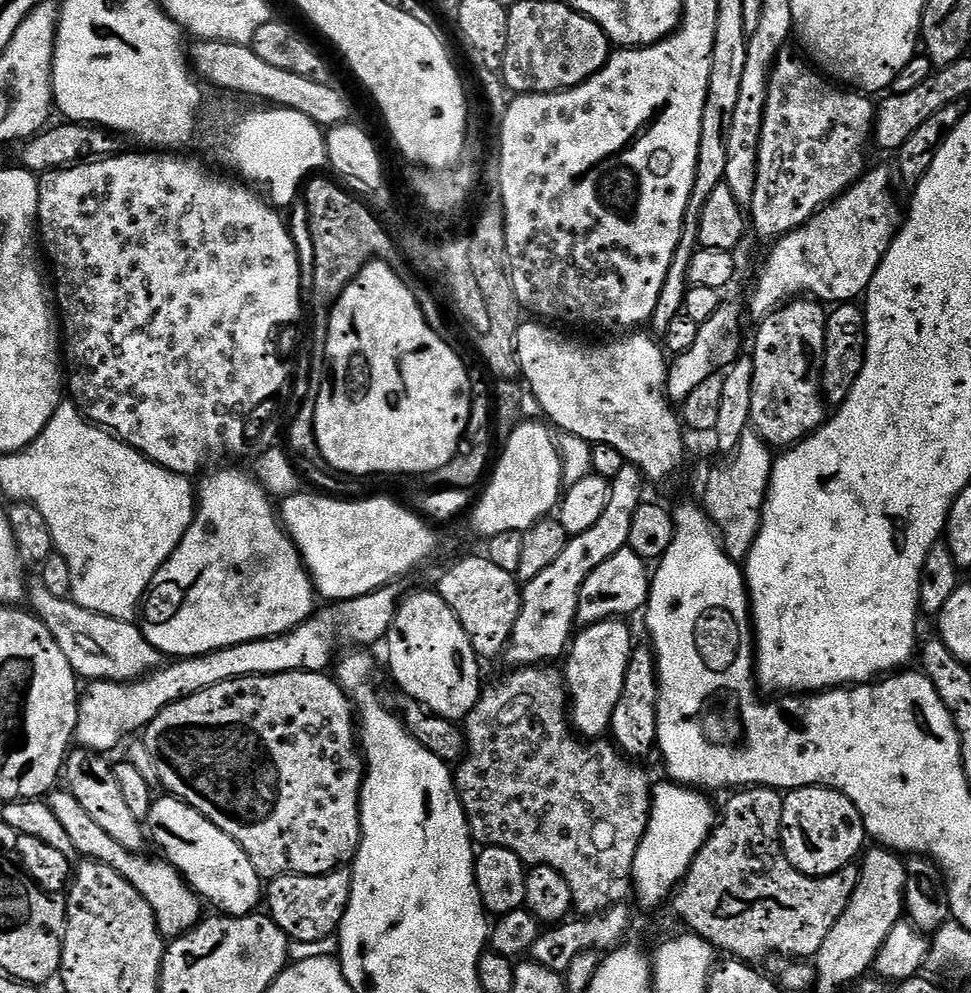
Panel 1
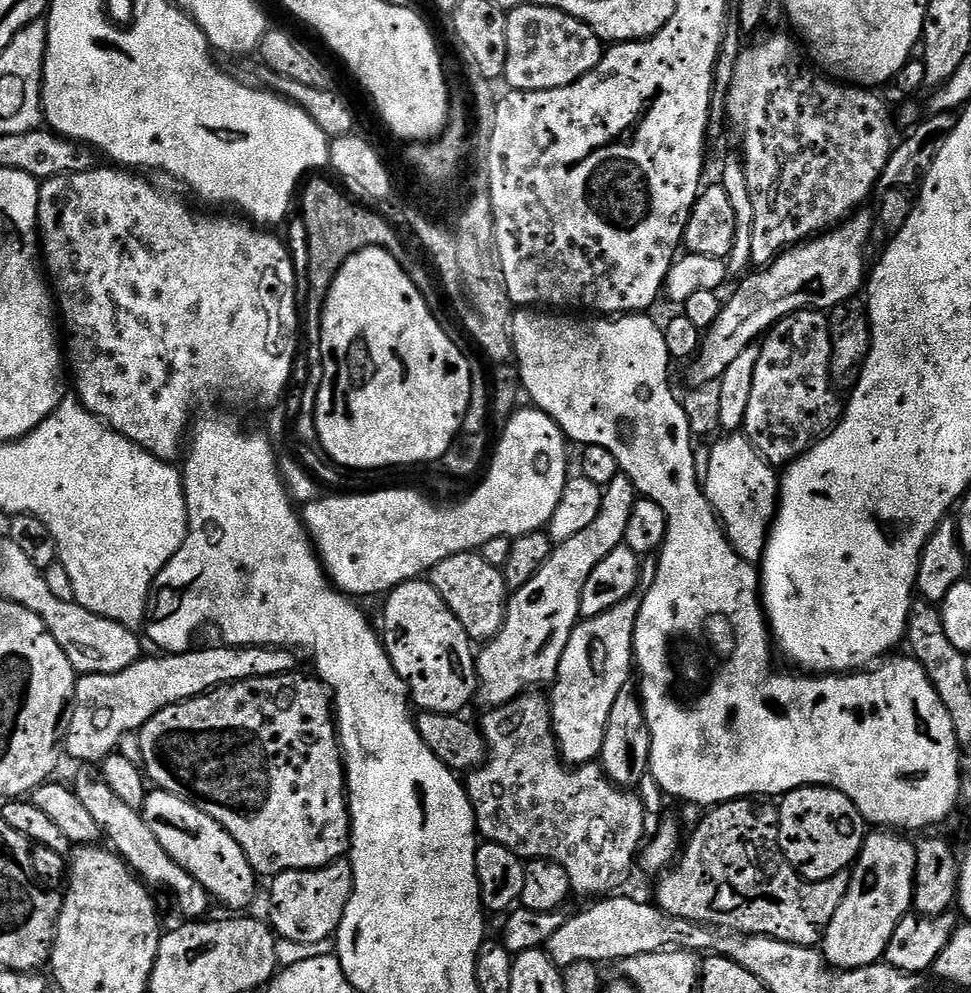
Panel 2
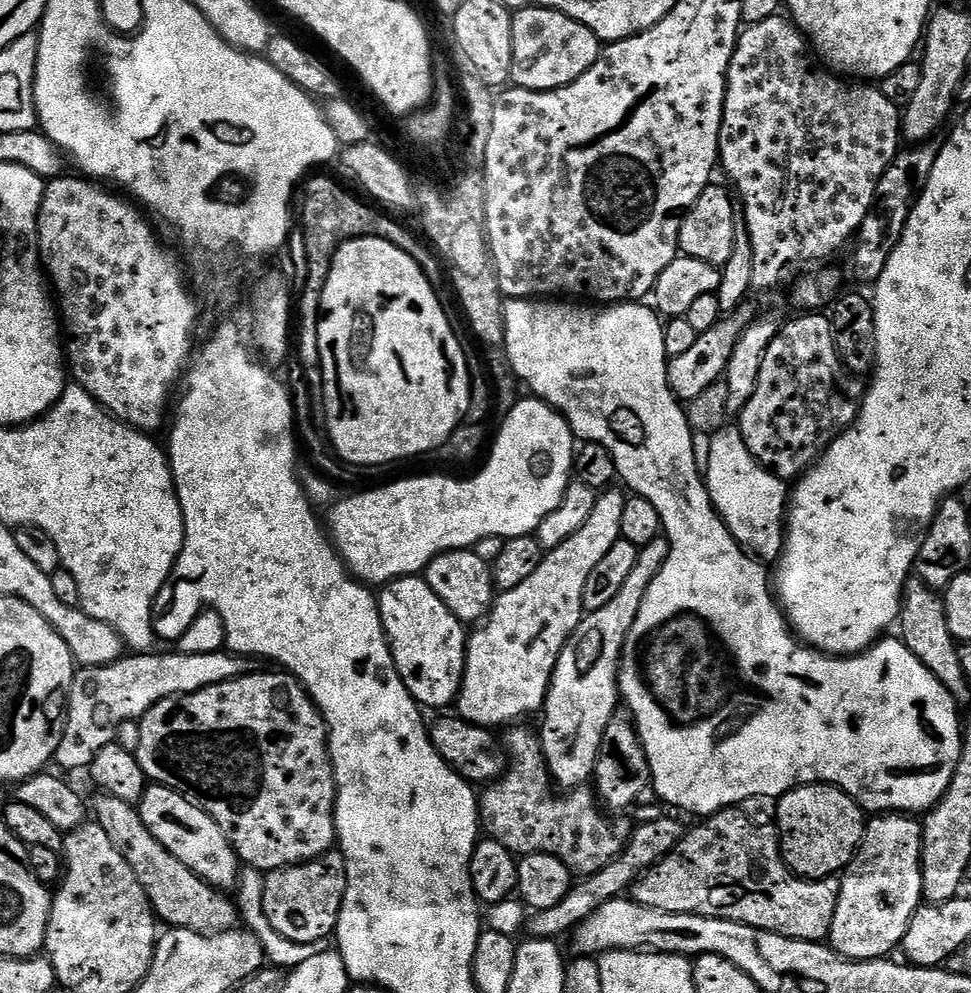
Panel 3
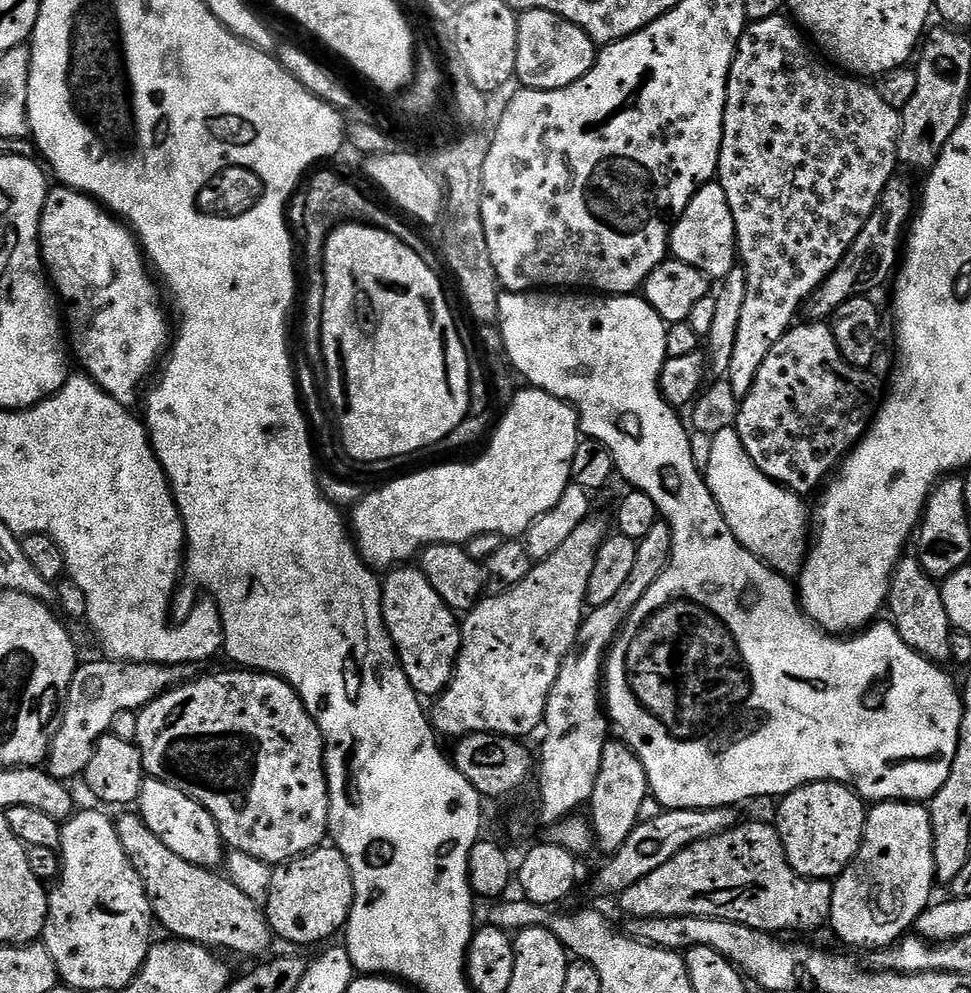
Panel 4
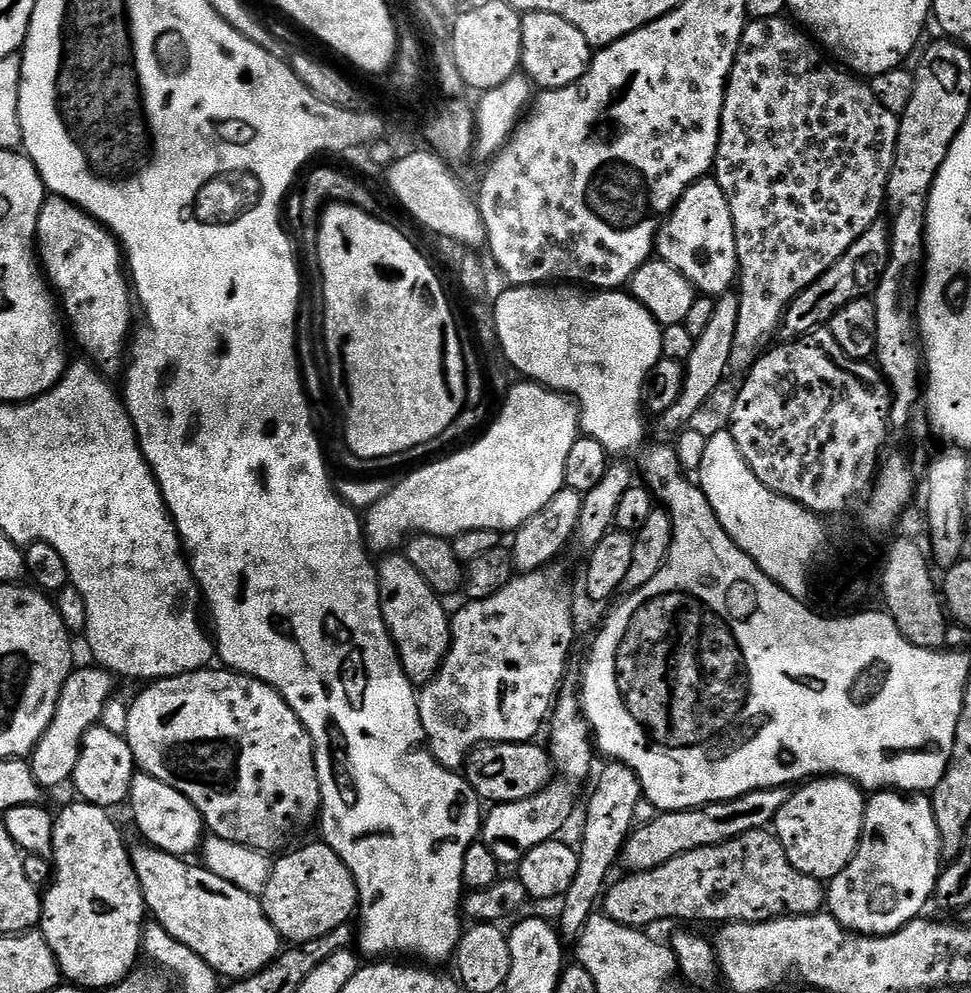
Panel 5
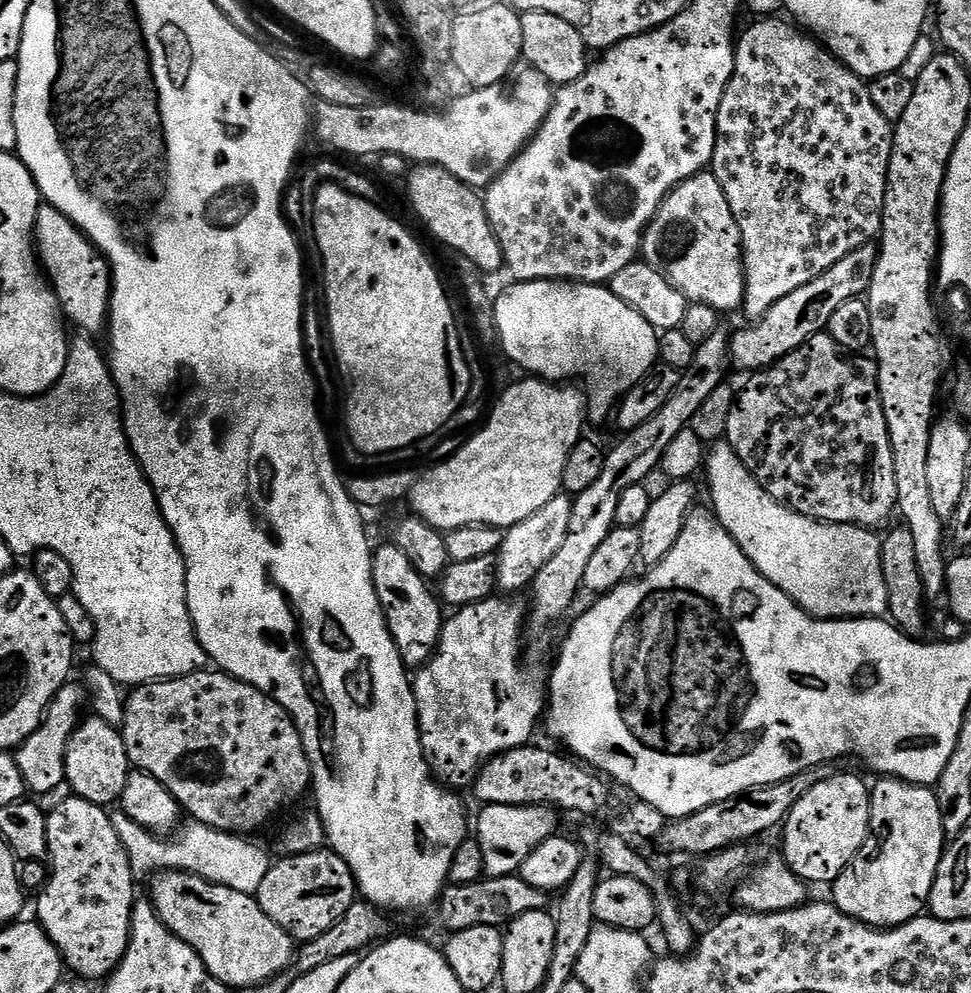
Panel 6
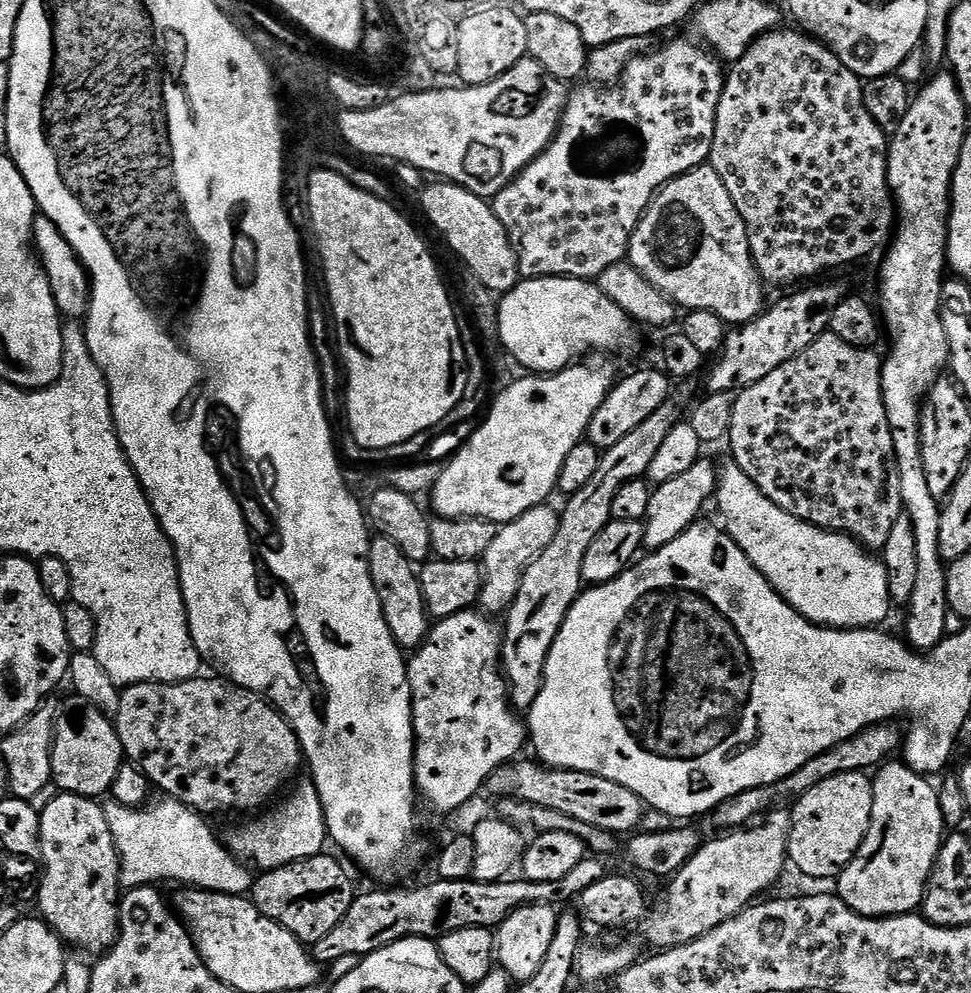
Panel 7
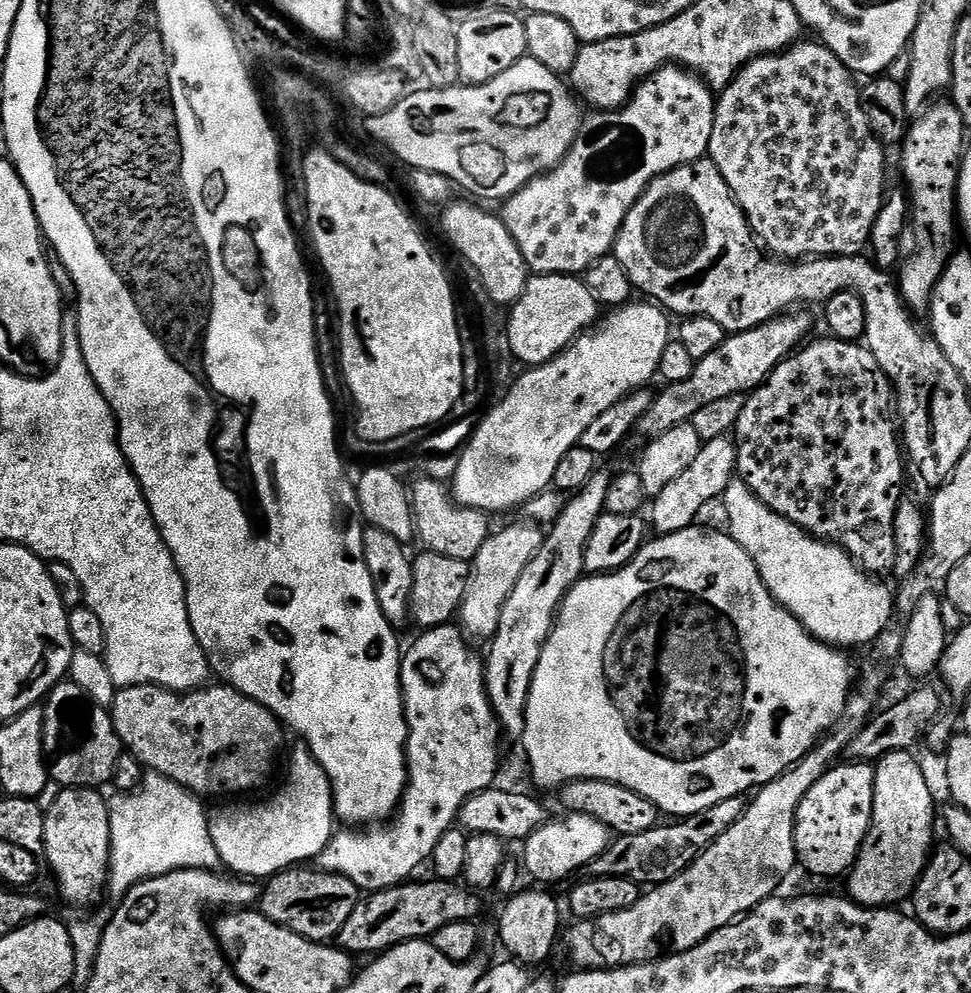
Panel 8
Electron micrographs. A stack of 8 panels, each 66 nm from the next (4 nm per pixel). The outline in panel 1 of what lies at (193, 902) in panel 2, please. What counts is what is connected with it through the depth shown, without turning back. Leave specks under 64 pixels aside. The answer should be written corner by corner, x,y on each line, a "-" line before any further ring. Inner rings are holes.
73,747
66,757
67,787
74,794
74,798
82,802
86,814
90,814
90,818
94,818
94,822
98,822
98,826
102,826
102,830
106,830
106,834
110,834
110,838
118,842
118,846
126,846
126,850
131,852
143,853
144,840
146,844
145,825
138,818
134,818
134,814
130,814
126,801
122,798
122,786
118,786
113,761
108,759
107,755
92,752
89,748

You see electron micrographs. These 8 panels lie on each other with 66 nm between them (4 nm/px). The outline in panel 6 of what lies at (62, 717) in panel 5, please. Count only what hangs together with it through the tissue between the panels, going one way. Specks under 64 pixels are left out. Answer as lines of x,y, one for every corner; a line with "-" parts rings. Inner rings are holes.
75,682
63,684
58,694
54,694
50,706
44,711
44,720
38,726
38,730
34,730
34,734
30,734
30,738
26,738
26,742
22,742
19,748
15,749
16,765
24,779
24,787
29,793
37,792
38,795
44,796
47,792
54,791
59,784
65,783
64,755
76,725
82,719
80,703
83,700
85,703
85,685
83,688

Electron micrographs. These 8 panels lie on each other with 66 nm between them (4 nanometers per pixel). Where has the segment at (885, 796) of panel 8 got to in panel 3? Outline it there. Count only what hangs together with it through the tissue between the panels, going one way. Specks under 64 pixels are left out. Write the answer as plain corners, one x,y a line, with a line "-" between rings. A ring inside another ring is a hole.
876,814
867,821
864,839
856,849
840,880
840,897
834,910
830,933
830,946
848,960
878,960
901,947
906,926
922,903
922,870
920,869
920,844
922,824
908,814

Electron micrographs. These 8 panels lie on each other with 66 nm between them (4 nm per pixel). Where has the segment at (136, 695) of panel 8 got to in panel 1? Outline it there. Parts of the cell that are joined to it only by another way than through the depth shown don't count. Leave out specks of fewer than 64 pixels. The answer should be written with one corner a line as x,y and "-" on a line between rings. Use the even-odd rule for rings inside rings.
287,672
269,676
240,676
218,686
210,686
185,700
166,706
153,718
143,733
144,745
156,755
158,778
171,795
186,801
194,810
198,810
218,830
226,830
242,850
254,862
254,870
261,878
277,876
317,876
334,872
338,868
351,865
360,848
360,791
364,785
366,765
361,749
358,747
358,717
347,692
331,675
324,672

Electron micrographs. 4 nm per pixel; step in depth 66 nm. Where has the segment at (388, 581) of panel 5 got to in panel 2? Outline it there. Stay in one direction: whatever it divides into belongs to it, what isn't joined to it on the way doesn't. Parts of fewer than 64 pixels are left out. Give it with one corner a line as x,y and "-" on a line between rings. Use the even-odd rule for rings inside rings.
424,578
408,580
404,584
400,584
397,588
393,588
391,592
387,593
385,600
388,601
384,604
384,632
382,628
384,649
388,652
388,657
394,666
394,670
404,680
404,685
408,687
408,691
411,699
414,701
415,707
425,712
437,712
438,714
446,714
447,716
454,716
463,713
465,711
463,708
471,702
472,696
474,700
474,697
477,695
478,681
476,678
477,653
474,651
473,641
469,640
466,630
462,630
462,622
458,622
458,618
454,618
454,614
450,610
450,606
446,606
446,602
442,602
442,598
438,594
438,590
434,590
432,583

